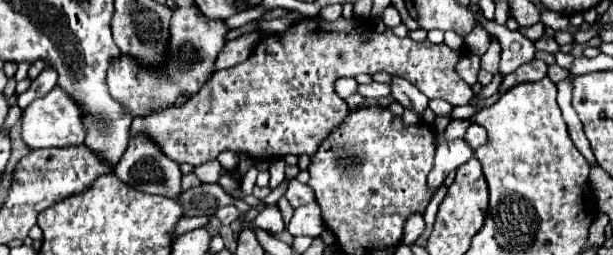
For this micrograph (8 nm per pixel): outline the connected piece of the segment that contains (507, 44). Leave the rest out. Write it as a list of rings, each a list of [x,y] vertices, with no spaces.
[[[489,22],[487,30],[495,34],[501,42],[501,62],[499,62],[499,74],[507,76],[521,64],[533,60],[535,46],[529,38],[525,38],[519,30],[509,30],[507,26],[499,26],[497,22]]]

